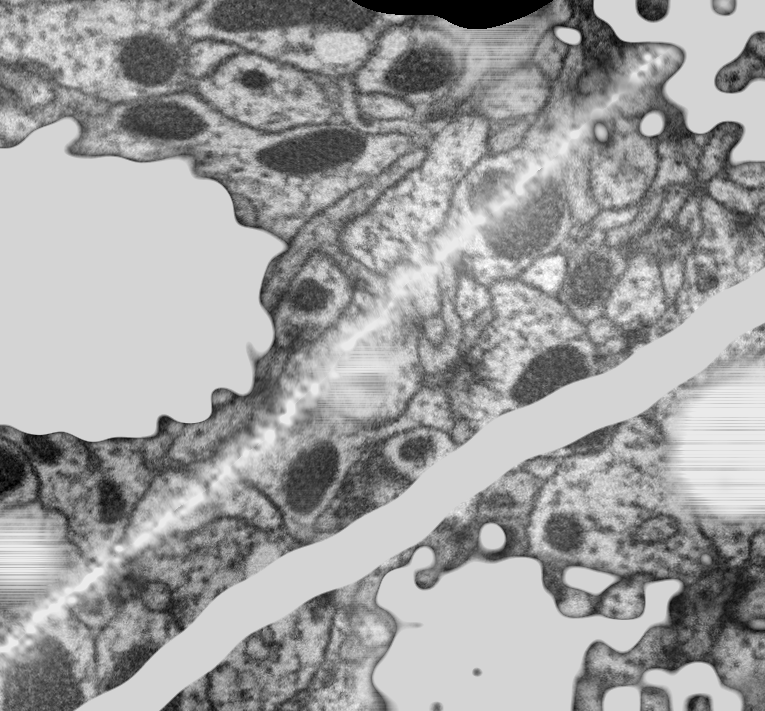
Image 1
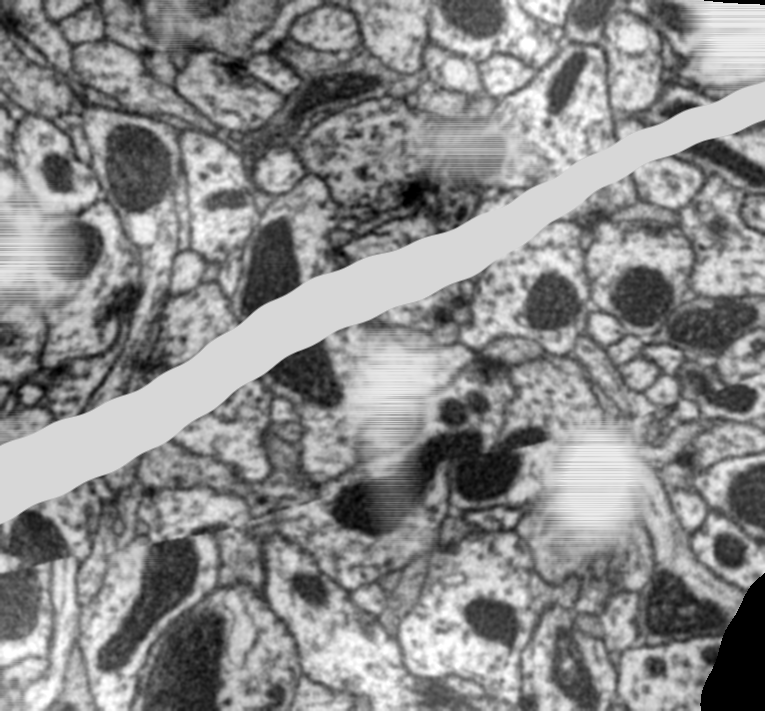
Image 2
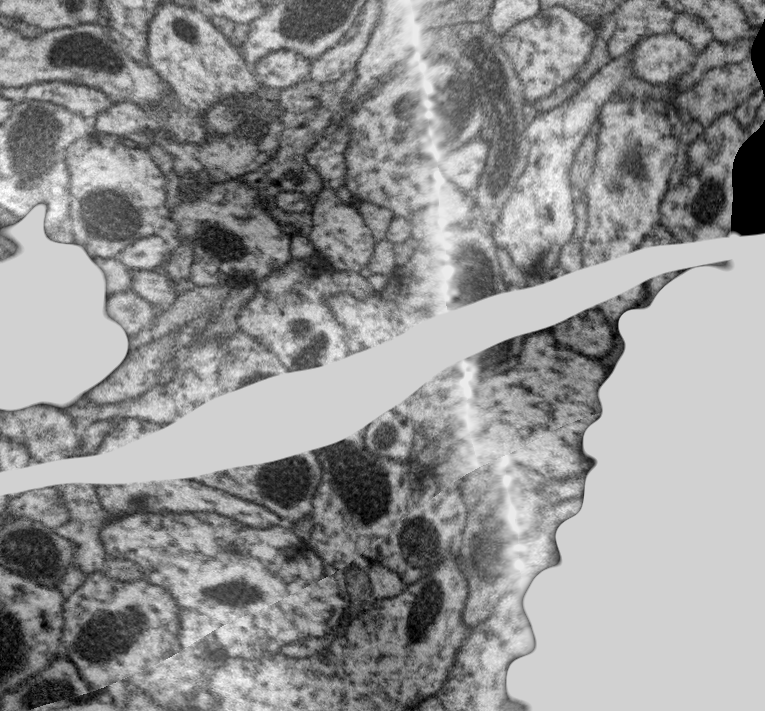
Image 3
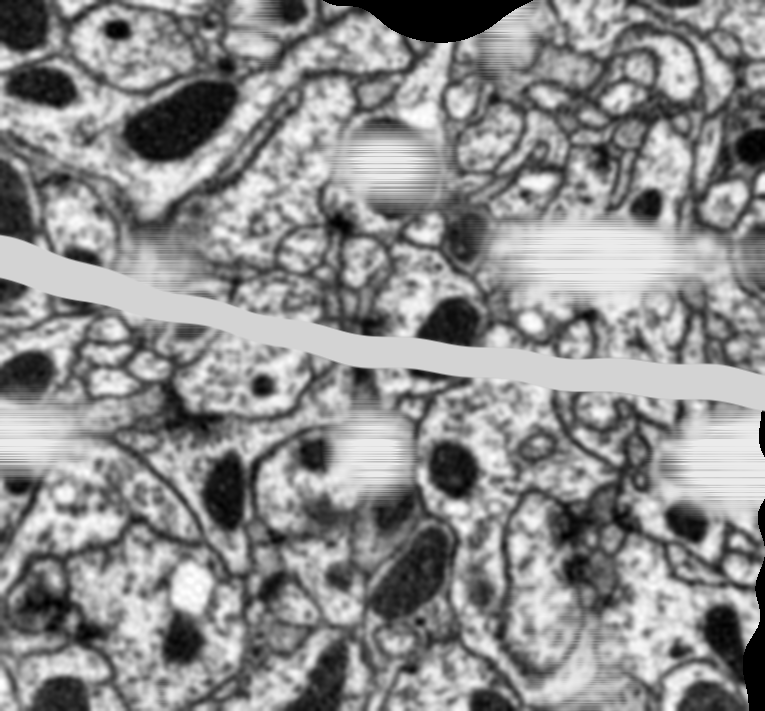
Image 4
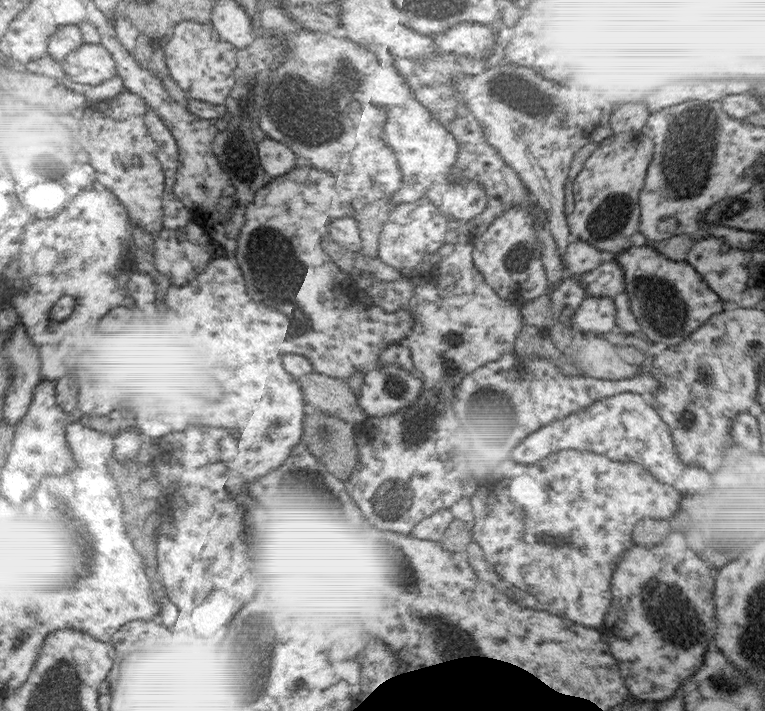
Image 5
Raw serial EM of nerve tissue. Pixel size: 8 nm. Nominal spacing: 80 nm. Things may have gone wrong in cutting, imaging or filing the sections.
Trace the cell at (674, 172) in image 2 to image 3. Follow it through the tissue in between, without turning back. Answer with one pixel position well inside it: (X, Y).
(86, 101)

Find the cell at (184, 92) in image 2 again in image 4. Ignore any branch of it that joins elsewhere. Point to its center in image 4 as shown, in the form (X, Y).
(482, 148)

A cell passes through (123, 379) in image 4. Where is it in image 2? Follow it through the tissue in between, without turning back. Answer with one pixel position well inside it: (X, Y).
(638, 374)

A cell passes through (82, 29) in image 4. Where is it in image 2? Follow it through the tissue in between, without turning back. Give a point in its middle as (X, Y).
(559, 130)

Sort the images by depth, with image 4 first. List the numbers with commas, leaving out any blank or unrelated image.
4, 1, 5, 3, 2

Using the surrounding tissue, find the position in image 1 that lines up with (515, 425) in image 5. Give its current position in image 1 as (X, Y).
(286, 483)

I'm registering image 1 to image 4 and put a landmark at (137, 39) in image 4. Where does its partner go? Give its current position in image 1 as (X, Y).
(270, 86)

